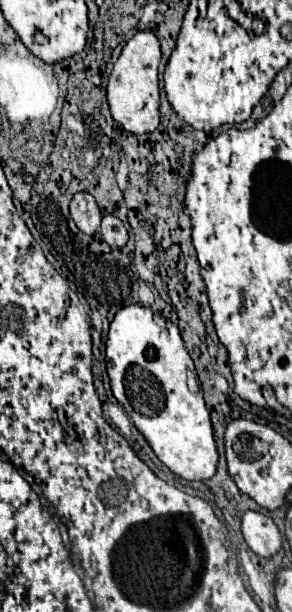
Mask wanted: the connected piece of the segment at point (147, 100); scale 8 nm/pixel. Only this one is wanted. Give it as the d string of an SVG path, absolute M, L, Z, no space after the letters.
M137 32L123 48L119 60L113 66L107 84L107 100L111 116L131 134L153 132L159 126L159 78L157 68L161 60L159 40L153 32Z

